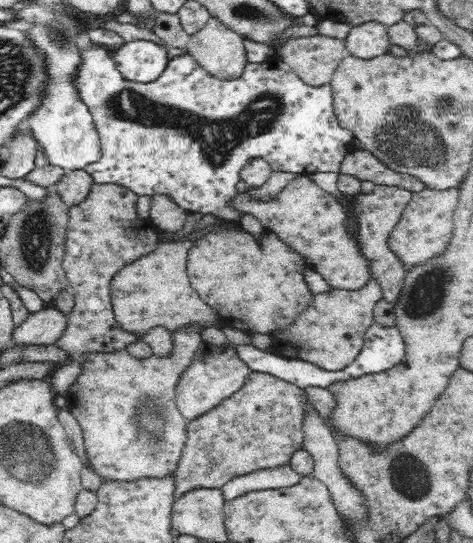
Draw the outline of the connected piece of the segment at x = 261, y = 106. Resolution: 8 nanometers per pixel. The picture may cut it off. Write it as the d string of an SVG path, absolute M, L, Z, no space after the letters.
M88 46L84 50L84 64L80 66L78 72L78 89L80 95L84 99L84 103L88 105L90 113L92 113L93 124L97 129L99 140L101 141L101 158L98 162L90 164L84 168L97 184L112 184L118 187L128 188L137 195L165 196L174 206L181 208L182 211L188 213L196 212L196 214L211 214L217 216L223 222L238 222L242 212L236 207L236 198L242 191L243 181L241 180L242 167L249 163L252 159L264 159L271 164L272 171L284 173L286 175L312 175L318 172L338 172L338 165L346 154L350 152L351 140L354 138L352 132L343 128L337 120L334 108L332 107L331 88L328 84L320 86L320 88L312 88L304 84L294 71L280 58L267 58L264 62L250 63L246 66L246 72L236 78L236 80L216 80L214 76L206 74L202 67L192 58L188 56L188 52L184 56L175 56L170 60L166 70L162 72L162 76L152 82L142 82L136 80L128 80L123 77L121 72L115 67L113 60L104 50L102 46Z

